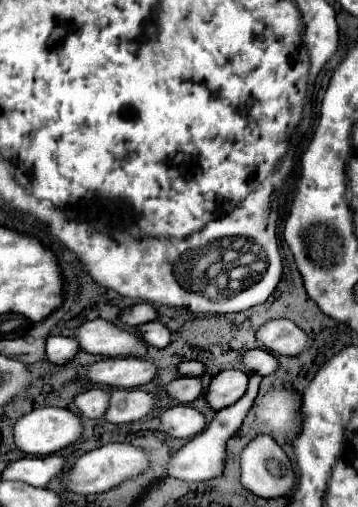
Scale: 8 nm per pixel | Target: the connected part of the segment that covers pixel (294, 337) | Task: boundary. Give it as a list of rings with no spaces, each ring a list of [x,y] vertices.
[[[271,320],[263,324],[257,332],[257,338],[267,350],[283,356],[299,356],[309,348],[307,334],[291,320]]]

